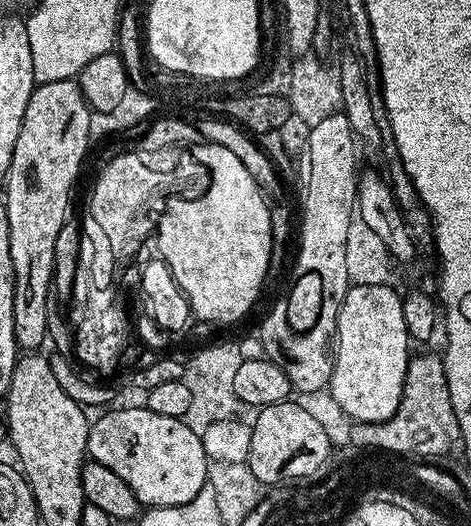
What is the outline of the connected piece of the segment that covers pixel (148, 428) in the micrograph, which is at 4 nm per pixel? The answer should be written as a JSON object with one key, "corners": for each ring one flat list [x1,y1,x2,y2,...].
{"corners":[[146,405,119,407,116,411,104,410,99,420,90,424,87,433,87,453,94,462,113,469,129,489,133,489,144,508,184,507,189,501,200,498,209,483,209,460,203,448,203,436,190,422,177,417,153,413]]}

